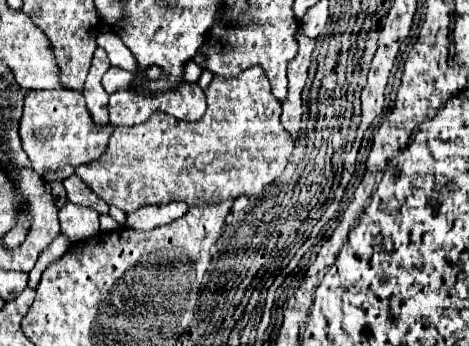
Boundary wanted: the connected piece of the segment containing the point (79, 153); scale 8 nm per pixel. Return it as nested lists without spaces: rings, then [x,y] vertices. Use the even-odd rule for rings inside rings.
[[[53,89],[53,91],[31,91],[25,97],[23,121],[21,121],[21,141],[23,149],[31,159],[33,169],[43,177],[43,181],[65,181],[83,163],[97,161],[109,145],[113,125],[95,125],[91,119],[83,93]]]

